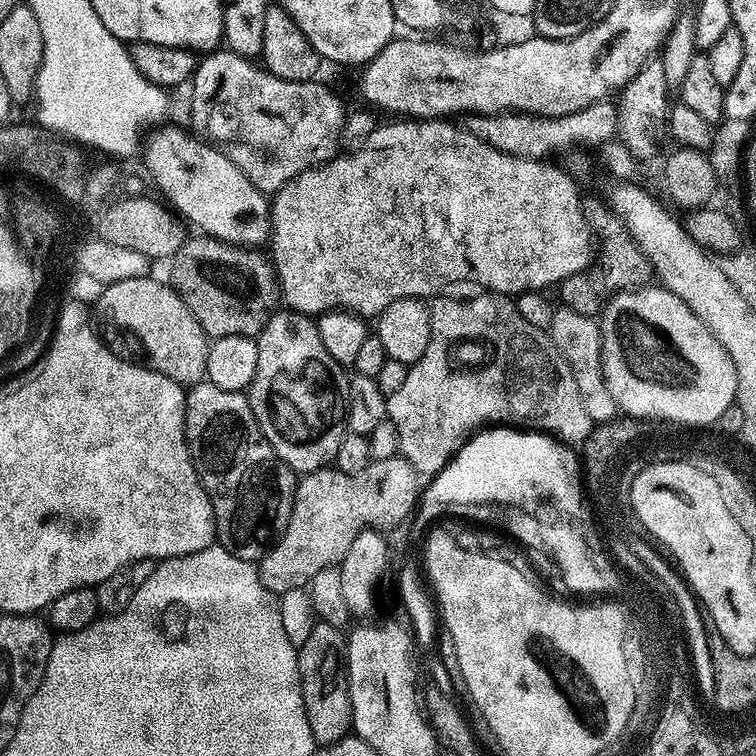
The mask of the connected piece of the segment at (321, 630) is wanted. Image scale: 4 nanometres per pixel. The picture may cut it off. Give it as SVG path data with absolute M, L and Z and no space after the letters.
M317 623L314 630L298 646L296 654L302 702L306 706L306 718L317 745L333 744L349 735L352 728L352 703L348 689L348 662L346 659L346 636L341 629L329 624Z

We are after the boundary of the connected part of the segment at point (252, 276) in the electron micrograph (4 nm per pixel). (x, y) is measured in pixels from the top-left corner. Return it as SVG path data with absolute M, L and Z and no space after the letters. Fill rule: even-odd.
M196 234L196 237L185 239L184 244L177 250L176 255L170 261L172 288L180 295L182 302L198 318L198 326L209 338L217 336L251 336L260 335L264 330L264 323L272 315L278 304L278 281L275 267L270 263L267 255L249 248L238 248L233 244L227 244L216 240L212 236Z

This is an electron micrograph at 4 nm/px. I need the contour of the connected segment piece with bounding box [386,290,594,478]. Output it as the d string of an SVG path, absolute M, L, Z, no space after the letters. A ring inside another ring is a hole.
M480 290L475 293L477 296L448 296L440 294L431 301L432 321L430 322L430 343L426 345L426 354L418 358L416 364L411 365L406 374L406 382L394 390L386 399L388 402L387 419L394 422L394 430L398 430L398 442L400 443L399 455L404 457L410 466L421 477L431 478L440 472L450 463L453 456L476 435L477 432L487 429L489 426L515 426L520 430L531 430L533 432L543 432L569 446L579 446L584 443L585 438L593 430L594 422L590 414L586 414L586 406L582 402L582 394L578 394L578 382L574 382L574 374L562 358L562 354L554 346L551 335L545 329L538 326L530 326L530 322L525 322L522 314L518 314L516 301L511 295L502 292L489 292Z

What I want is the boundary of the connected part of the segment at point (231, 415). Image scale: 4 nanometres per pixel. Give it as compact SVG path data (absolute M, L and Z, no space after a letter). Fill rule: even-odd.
M207 382L191 385L184 397L184 437L196 473L200 475L202 486L212 503L216 519L216 540L238 558L260 561L264 553L279 540L290 522L297 473L276 457L276 452L262 434L250 410L250 402L244 392L222 390L222 386Z

